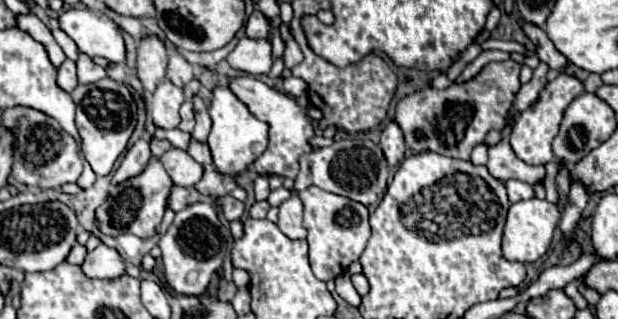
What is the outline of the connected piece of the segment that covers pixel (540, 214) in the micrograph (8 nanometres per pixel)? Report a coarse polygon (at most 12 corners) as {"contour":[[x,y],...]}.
{"contour":[[512,203],[502,253],[520,263],[546,253],[560,211],[554,203]]}

